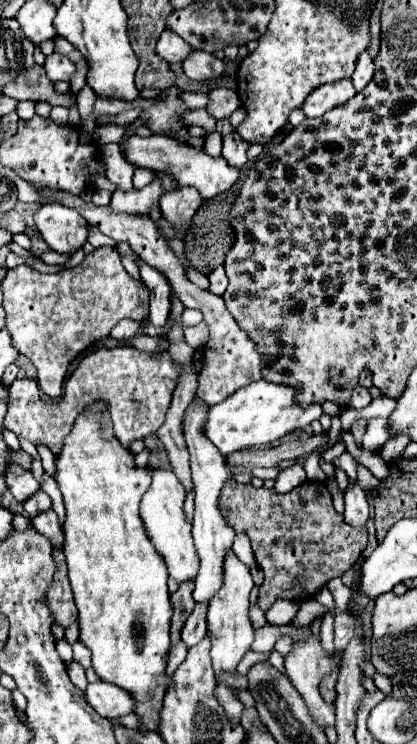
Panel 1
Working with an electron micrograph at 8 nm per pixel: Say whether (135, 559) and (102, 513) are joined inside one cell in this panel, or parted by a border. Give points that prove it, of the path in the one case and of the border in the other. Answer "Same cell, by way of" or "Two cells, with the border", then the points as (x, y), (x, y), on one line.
Same cell, by way of (114, 544)

